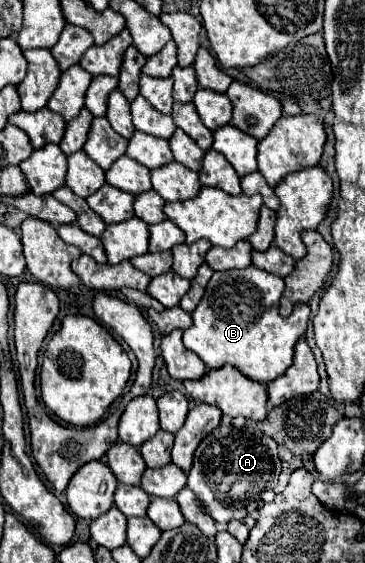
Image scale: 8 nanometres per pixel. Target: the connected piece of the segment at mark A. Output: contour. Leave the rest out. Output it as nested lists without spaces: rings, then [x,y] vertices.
[[[219,425],[199,443],[187,487],[217,523],[229,523],[231,519],[243,519],[249,503],[257,503],[263,491],[275,489],[279,473],[281,463],[277,457],[277,443],[271,437]]]

